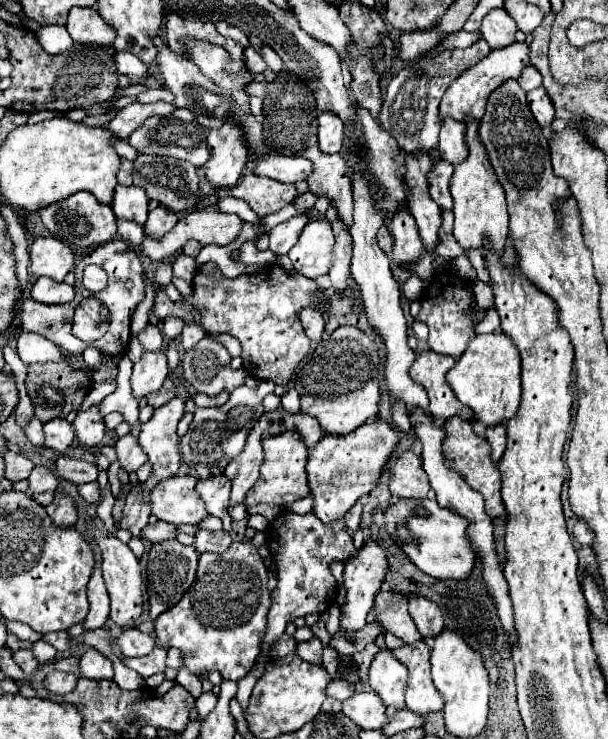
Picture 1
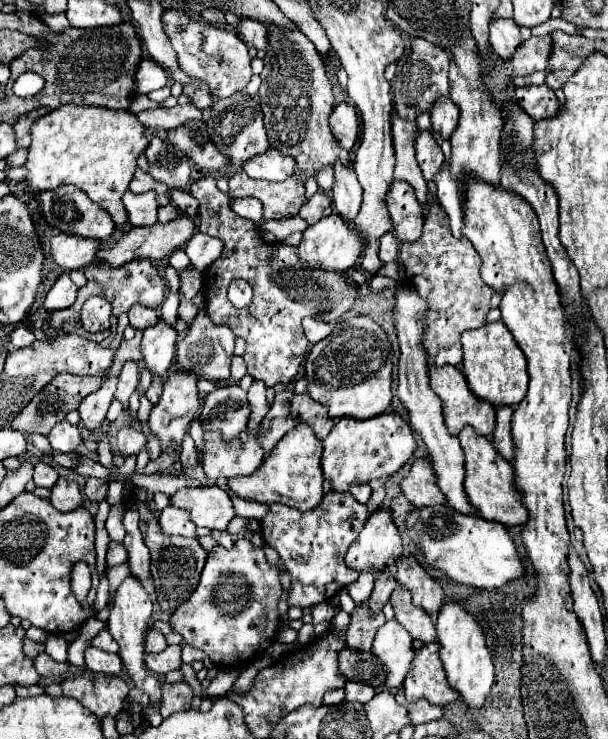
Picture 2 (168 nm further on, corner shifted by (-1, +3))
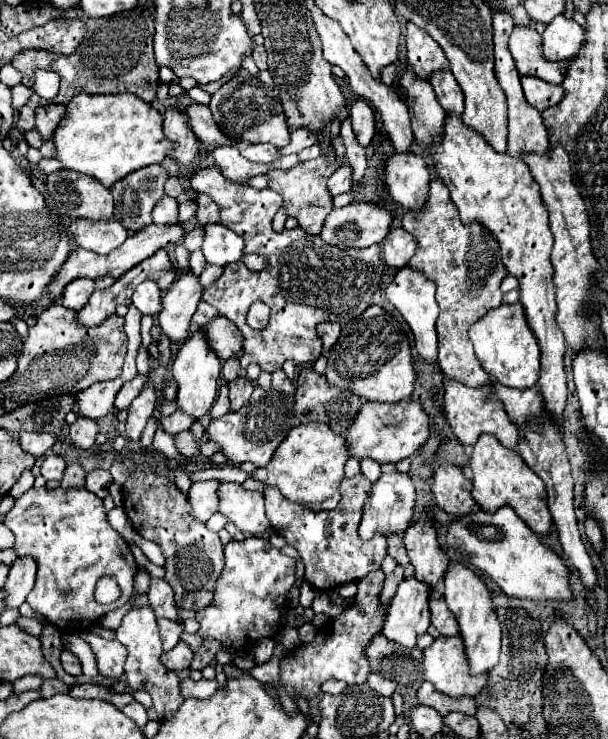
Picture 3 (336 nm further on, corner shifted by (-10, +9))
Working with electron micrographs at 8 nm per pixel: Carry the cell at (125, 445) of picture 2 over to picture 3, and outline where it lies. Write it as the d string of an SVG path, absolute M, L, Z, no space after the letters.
M146 383L144 389L140 391L140 395L132 401L130 409L128 409L128 419L126 419L126 435L132 441L140 441L142 429L148 421L148 417L154 413L158 405L158 395L152 383Z

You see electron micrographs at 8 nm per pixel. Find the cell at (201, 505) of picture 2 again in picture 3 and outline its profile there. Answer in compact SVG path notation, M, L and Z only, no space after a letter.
M222 483L218 495L220 513L224 513L244 535L262 535L270 527L264 513L264 493L246 491L240 483Z

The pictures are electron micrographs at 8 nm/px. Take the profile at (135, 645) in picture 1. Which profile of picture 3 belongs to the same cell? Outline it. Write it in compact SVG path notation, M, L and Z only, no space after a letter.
M158 619L158 627L160 627L160 637L164 643L164 651L170 651L172 647L176 647L176 643L180 641L182 635L182 625L170 619Z

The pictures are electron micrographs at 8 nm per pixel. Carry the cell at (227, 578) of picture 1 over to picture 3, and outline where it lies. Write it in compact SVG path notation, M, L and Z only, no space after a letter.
M246 537L244 541L230 541L226 545L226 565L224 571L216 583L214 601L210 607L196 613L196 621L200 623L200 637L214 637L218 639L224 649L242 649L248 651L258 639L262 637L274 637L274 633L280 627L280 617L286 607L288 591L296 581L296 559L284 555L280 549L272 547L266 537Z

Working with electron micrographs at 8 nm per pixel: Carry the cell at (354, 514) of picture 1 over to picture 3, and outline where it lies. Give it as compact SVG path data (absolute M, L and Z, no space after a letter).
M360 461L362 463L362 473L374 483L374 481L378 481L378 477L380 477L380 465L376 463L376 461Z

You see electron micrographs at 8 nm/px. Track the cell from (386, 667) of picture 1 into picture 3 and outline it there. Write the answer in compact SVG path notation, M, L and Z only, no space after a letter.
M404 579L390 603L382 635L404 647L414 647L416 637L426 633L430 625L428 597L430 585L418 579Z

